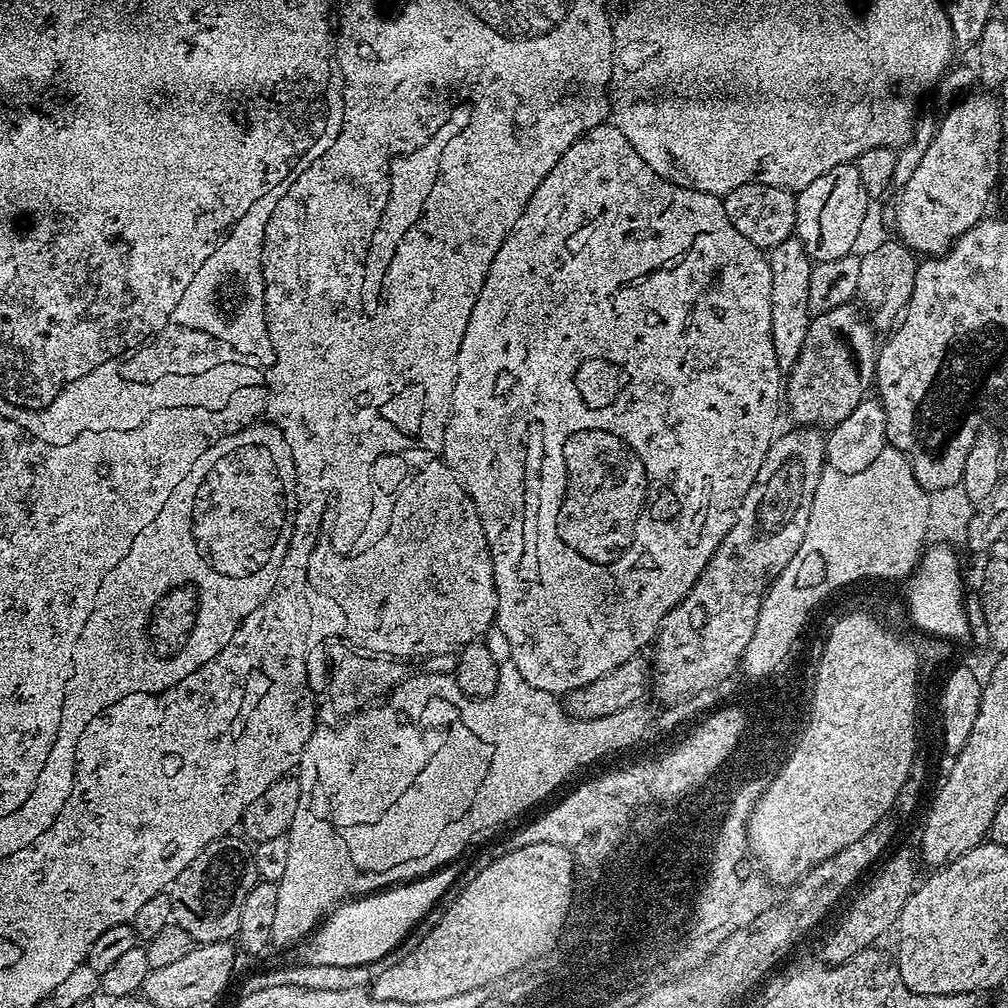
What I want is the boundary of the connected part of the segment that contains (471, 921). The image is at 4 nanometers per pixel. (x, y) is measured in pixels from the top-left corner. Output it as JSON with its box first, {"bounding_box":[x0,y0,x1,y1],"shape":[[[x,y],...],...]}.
{"bounding_box":[370,842,572,1002],"shape":[[[543,842],[502,855],[452,905],[452,911],[444,917],[443,923],[436,920],[431,925],[432,929],[421,938],[420,944],[414,945],[397,964],[382,969],[377,976],[375,973],[370,984],[372,996],[384,1002],[438,1000],[452,993],[463,992],[473,985],[484,984],[500,973],[507,972],[509,968],[516,967],[522,960],[537,954],[556,933],[557,925],[560,925],[561,917],[564,917],[570,895],[569,863],[572,860],[571,853],[562,846]]]}

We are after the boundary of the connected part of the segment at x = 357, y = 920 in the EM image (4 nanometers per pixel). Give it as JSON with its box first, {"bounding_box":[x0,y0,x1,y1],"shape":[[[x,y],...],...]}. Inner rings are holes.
{"bounding_box":[298,866,460,966],"shape":[[[460,866],[438,868],[427,876],[407,881],[369,896],[337,905],[298,948],[305,964],[322,966],[373,965],[388,955],[429,911],[435,909],[442,890],[458,874]]]}

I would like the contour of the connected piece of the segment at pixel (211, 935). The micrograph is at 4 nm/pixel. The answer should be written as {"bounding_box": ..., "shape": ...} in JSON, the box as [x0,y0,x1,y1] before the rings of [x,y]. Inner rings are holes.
{"bounding_box":[170,834,258,945],"shape":[[[229,834],[210,842],[210,846],[206,846],[206,850],[202,850],[202,854],[198,854],[198,858],[194,858],[194,862],[190,862],[190,866],[186,866],[182,874],[178,874],[175,882],[170,885],[173,921],[182,926],[182,930],[186,930],[186,934],[190,934],[190,938],[197,945],[228,942],[235,937],[238,918],[242,914],[242,902],[246,902],[246,894],[250,894],[250,890],[258,883],[257,877],[253,875],[252,852],[249,845],[237,836]]]}

